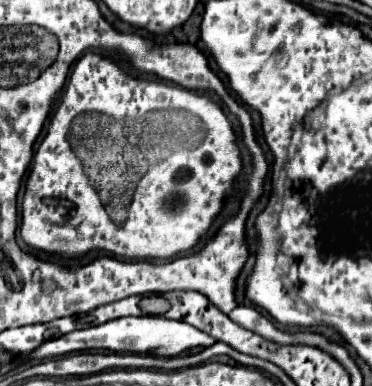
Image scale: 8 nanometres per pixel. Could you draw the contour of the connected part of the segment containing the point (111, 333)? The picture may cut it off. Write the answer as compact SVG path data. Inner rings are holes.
M134 316L134 318L120 318L120 320L108 320L106 324L98 324L92 328L76 330L70 334L64 334L62 338L48 340L40 344L34 352L30 352L28 360L44 360L60 354L70 352L82 352L82 350L110 350L110 352L136 352L136 354L156 354L156 356L178 356L184 350L196 348L196 346L212 346L216 340L212 340L208 334L196 330L194 326L180 322L180 320L168 320L162 316Z

